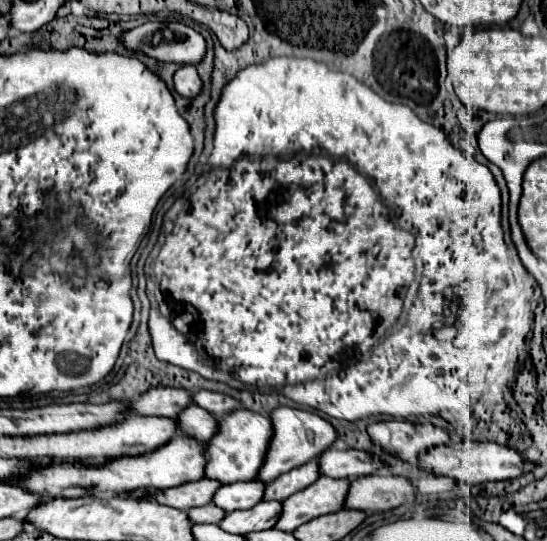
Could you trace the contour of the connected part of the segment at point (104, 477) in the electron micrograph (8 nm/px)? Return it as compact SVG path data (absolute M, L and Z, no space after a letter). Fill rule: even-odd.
M185 434L173 436L167 444L159 446L153 452L145 452L139 456L117 456L107 458L103 464L85 464L85 462L57 462L49 464L49 468L41 468L41 472L33 472L29 480L17 480L27 492L45 498L81 498L81 496L101 496L101 494L127 494L137 488L173 488L185 482L201 480L205 468L205 448L197 444L193 438Z

